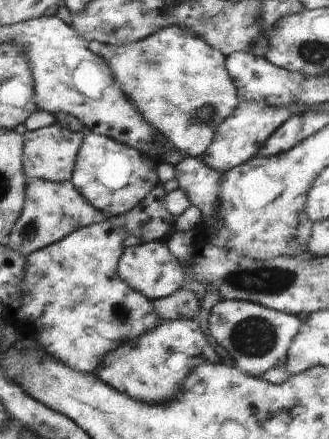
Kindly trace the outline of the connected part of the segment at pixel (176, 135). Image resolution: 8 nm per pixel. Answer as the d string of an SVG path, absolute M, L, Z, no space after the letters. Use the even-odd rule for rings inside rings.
M167 26L138 42L112 46L100 41L93 41L89 43L88 48L105 59L122 92L136 105L142 117L169 143L179 148L183 155L201 159L211 145L218 125L233 115L241 100L238 97L238 88L235 87L234 81L227 73L226 56L212 48L191 28ZM207 106L210 106L212 112L210 118L202 122L198 120L198 116L200 110Z

